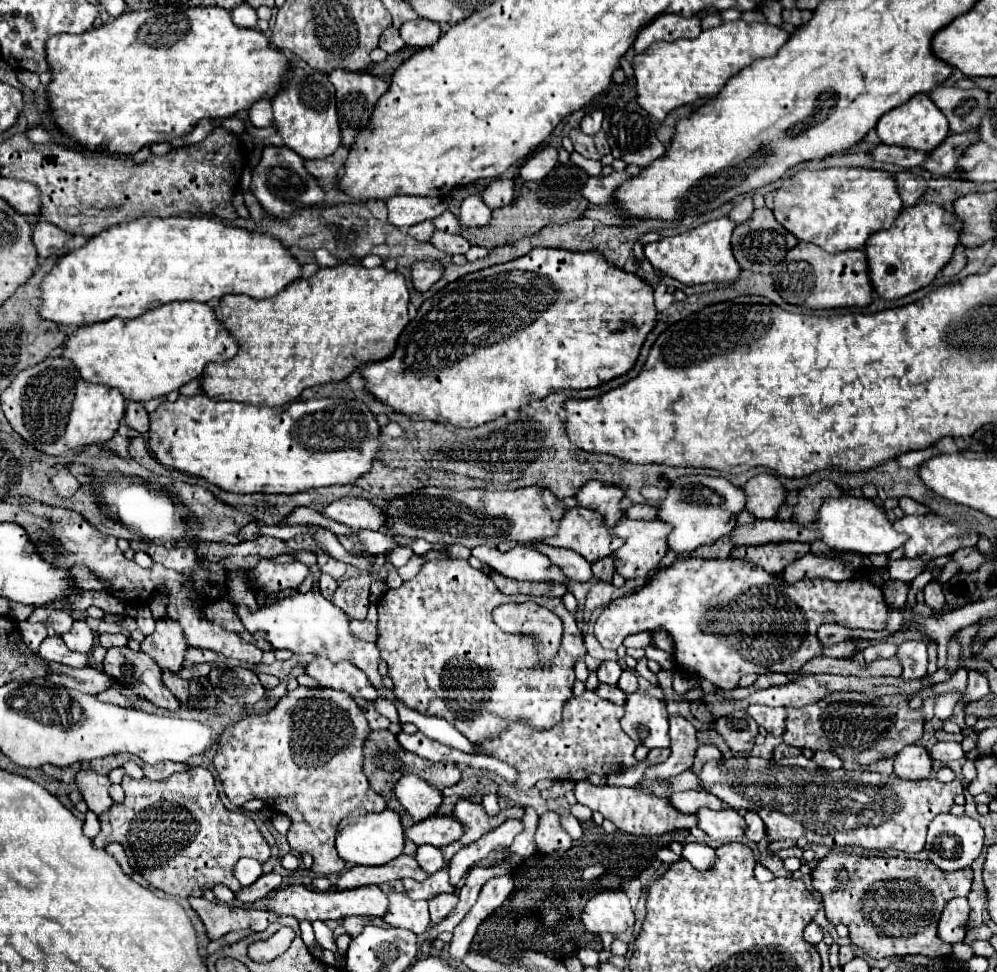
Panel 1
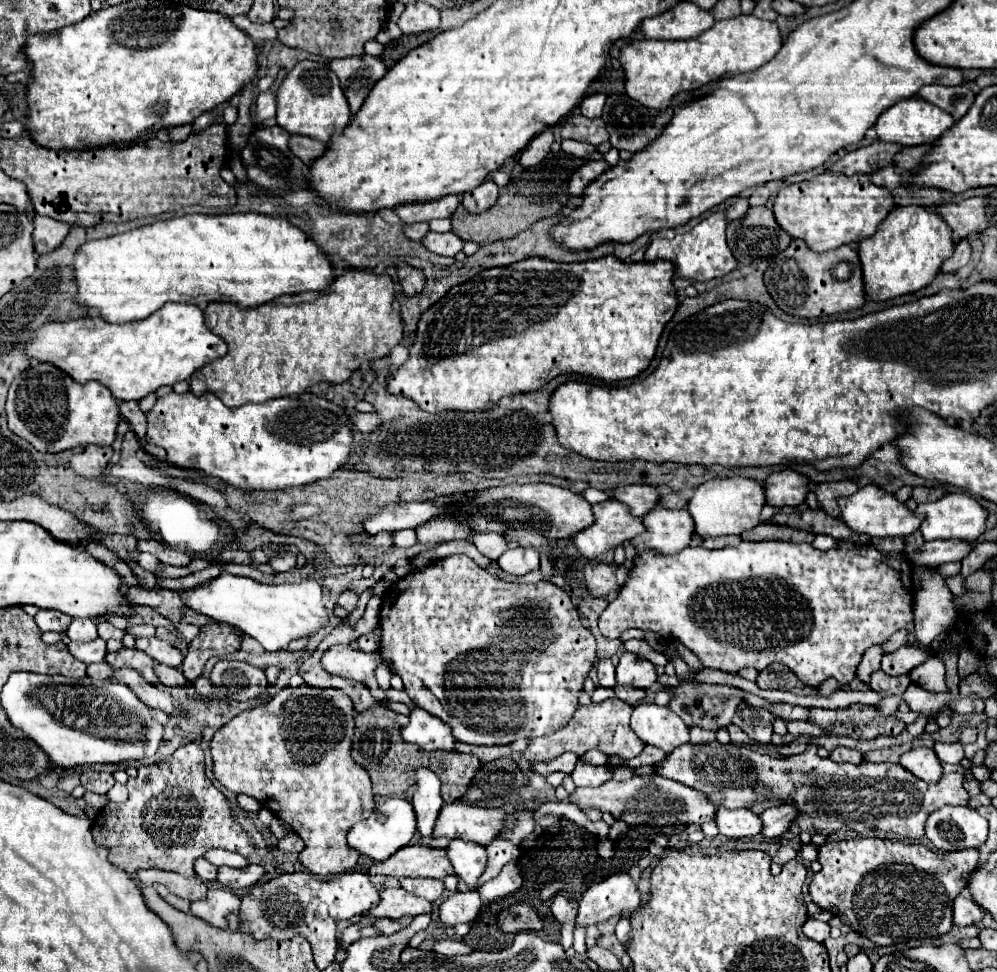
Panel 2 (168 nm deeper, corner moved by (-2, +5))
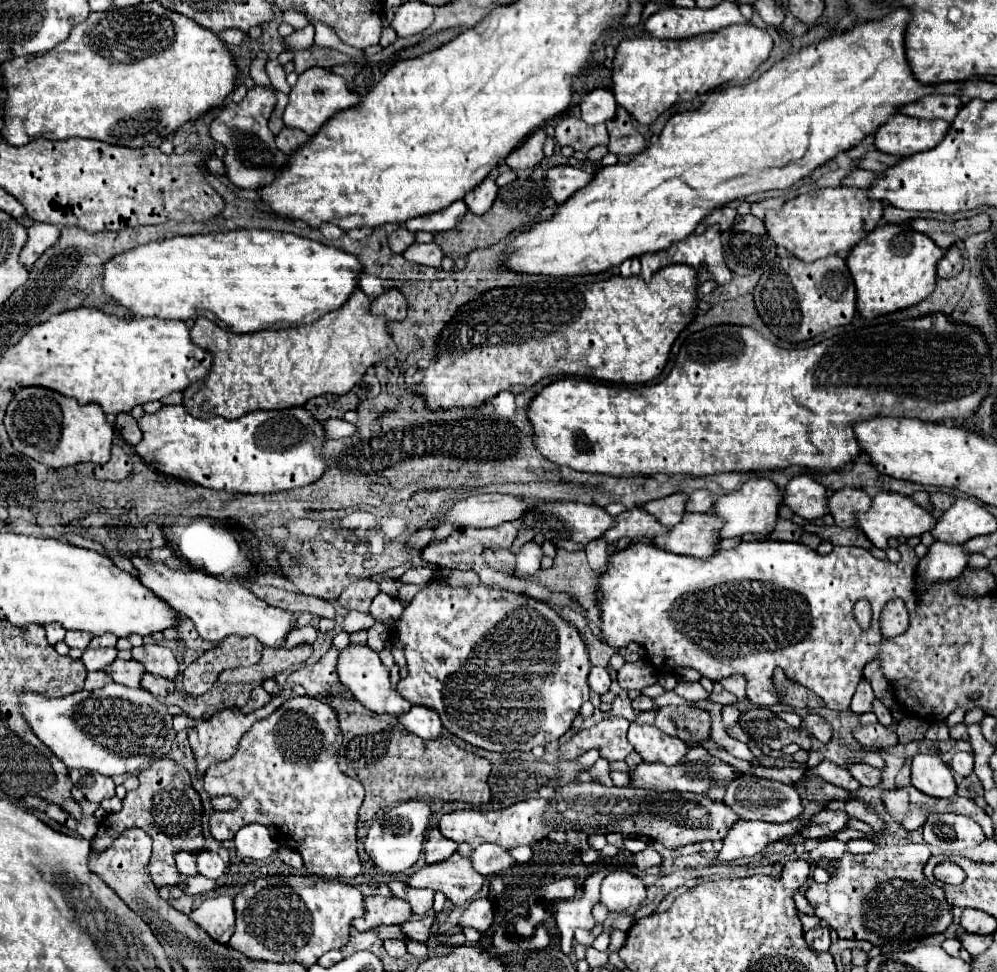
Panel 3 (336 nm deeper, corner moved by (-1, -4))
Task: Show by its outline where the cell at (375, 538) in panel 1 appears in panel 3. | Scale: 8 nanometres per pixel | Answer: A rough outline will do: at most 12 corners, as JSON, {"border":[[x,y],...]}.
{"border":[[529,541],[517,553],[511,571],[535,575],[541,547]]}

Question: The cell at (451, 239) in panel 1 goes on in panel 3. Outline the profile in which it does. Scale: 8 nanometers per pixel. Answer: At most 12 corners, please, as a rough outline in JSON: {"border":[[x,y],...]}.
{"border":[[413,243],[403,257],[419,265],[441,267],[437,243]]}

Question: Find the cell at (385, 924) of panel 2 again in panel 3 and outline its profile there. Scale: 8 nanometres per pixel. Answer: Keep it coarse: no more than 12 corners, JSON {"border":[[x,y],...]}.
{"border":[[423,915],[401,925],[407,939],[427,943],[435,917]]}

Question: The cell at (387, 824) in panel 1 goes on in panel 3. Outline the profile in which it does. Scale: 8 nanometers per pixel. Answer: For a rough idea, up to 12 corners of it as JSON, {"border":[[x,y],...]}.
{"border":[[415,799],[377,813],[363,841],[385,873],[419,859],[431,809]]}

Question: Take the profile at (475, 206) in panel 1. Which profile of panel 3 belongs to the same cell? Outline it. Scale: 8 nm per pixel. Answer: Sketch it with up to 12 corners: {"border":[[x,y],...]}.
{"border":[[487,177],[463,201],[471,213],[483,215],[497,197],[495,181]]}

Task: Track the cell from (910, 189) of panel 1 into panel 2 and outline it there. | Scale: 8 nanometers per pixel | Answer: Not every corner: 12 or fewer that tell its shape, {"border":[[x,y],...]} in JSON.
{"border":[[892,166],[872,172],[872,184],[888,190],[900,186],[900,176]]}

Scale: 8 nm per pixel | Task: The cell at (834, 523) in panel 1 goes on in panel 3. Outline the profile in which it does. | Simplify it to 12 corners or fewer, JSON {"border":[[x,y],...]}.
{"border":[[877,493],[857,525],[879,549],[935,519],[899,493]]}

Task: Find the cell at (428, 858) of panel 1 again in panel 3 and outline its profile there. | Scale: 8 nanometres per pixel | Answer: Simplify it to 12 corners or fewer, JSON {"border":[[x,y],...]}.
{"border":[[479,845],[471,865],[481,875],[503,873],[513,857],[499,845]]}

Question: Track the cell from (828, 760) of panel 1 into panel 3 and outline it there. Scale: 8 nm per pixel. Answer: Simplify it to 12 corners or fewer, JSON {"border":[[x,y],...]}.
{"border":[[847,761],[847,769],[861,785],[879,783],[879,769]]}

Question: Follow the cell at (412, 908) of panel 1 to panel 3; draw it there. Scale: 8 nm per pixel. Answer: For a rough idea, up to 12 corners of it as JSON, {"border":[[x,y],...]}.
{"border":[[365,897],[357,931],[401,925],[413,915],[409,901]]}

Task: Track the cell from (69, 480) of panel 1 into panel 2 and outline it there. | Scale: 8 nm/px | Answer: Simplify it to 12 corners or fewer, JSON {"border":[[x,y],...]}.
{"border":[[88,446],[70,460],[76,474],[98,478],[110,464],[112,446]]}

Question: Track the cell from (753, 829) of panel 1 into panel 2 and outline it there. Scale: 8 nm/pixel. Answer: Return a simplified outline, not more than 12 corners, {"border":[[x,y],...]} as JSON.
{"border":[[792,804],[768,808],[760,814],[762,834],[782,836],[796,822]]}

